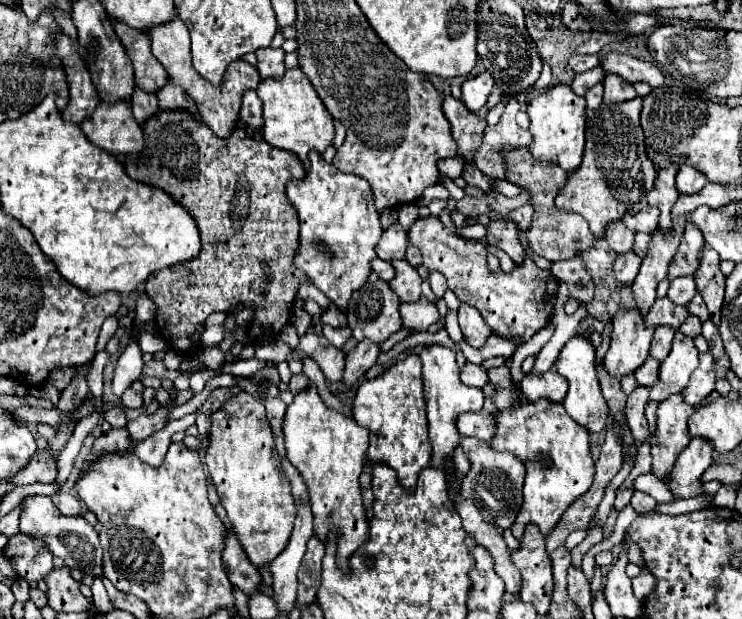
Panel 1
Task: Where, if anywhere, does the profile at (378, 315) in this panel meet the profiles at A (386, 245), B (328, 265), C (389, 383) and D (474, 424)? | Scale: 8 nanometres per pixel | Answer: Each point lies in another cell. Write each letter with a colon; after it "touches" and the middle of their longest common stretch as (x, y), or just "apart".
A: apart
B: touches (352, 294)
C: apart
D: apart

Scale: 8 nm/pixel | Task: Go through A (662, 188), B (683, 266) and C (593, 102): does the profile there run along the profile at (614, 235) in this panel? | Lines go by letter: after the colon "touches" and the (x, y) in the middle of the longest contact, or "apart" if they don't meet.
A: apart
B: apart
C: apart

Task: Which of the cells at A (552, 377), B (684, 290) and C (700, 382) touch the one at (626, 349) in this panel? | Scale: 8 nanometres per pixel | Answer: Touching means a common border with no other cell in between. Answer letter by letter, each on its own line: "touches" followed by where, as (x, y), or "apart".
A: apart
B: apart
C: apart

